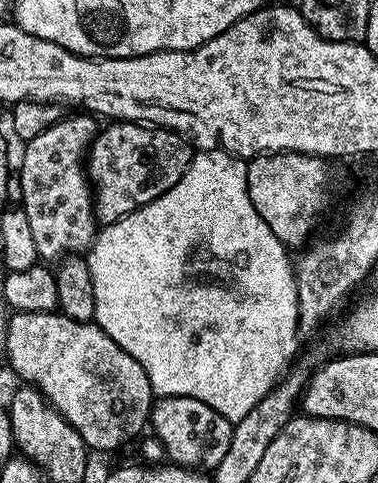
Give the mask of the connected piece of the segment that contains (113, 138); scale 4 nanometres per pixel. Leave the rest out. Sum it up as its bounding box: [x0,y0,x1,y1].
[86,121,191,224]

